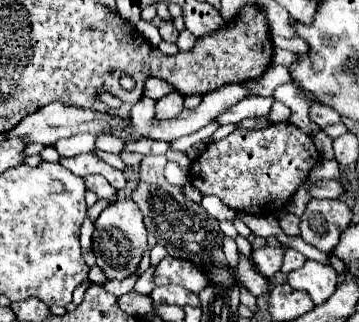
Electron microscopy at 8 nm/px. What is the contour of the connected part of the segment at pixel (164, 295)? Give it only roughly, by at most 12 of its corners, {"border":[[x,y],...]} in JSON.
{"border":[[155,286],[153,306],[201,306],[197,294],[181,286]]}

